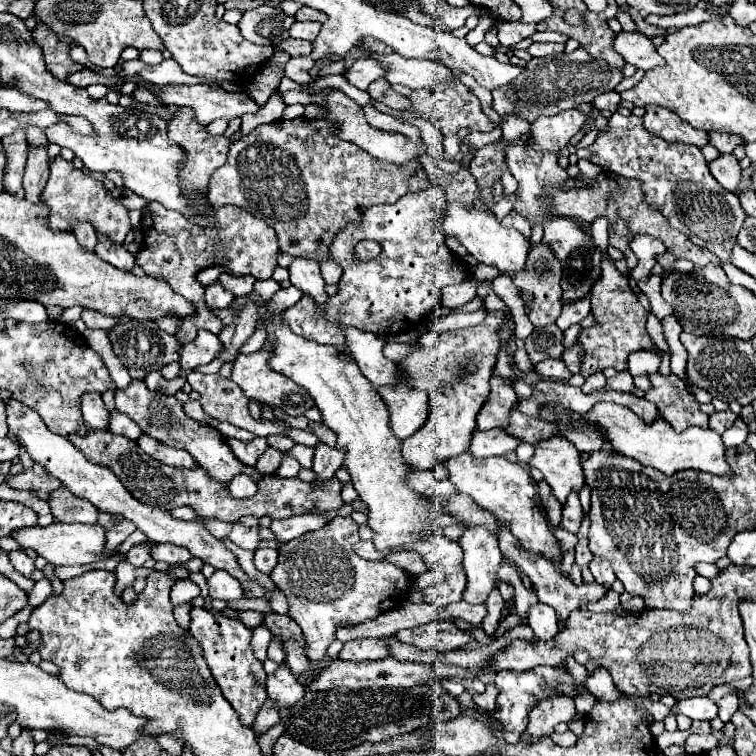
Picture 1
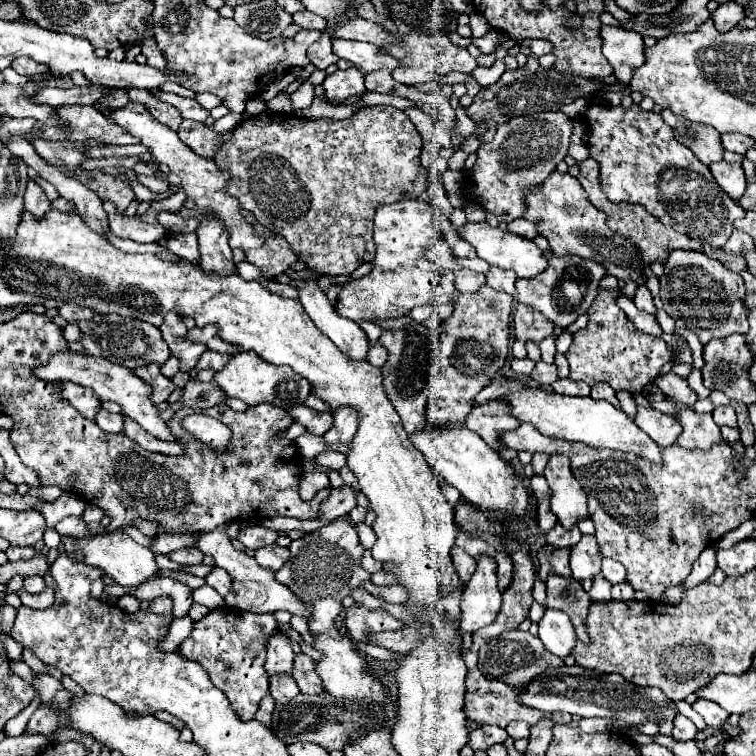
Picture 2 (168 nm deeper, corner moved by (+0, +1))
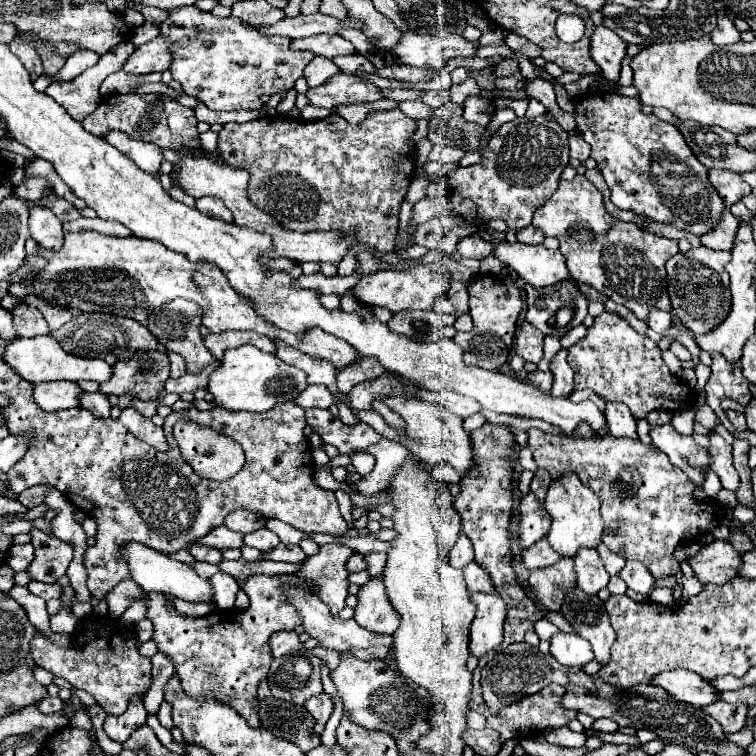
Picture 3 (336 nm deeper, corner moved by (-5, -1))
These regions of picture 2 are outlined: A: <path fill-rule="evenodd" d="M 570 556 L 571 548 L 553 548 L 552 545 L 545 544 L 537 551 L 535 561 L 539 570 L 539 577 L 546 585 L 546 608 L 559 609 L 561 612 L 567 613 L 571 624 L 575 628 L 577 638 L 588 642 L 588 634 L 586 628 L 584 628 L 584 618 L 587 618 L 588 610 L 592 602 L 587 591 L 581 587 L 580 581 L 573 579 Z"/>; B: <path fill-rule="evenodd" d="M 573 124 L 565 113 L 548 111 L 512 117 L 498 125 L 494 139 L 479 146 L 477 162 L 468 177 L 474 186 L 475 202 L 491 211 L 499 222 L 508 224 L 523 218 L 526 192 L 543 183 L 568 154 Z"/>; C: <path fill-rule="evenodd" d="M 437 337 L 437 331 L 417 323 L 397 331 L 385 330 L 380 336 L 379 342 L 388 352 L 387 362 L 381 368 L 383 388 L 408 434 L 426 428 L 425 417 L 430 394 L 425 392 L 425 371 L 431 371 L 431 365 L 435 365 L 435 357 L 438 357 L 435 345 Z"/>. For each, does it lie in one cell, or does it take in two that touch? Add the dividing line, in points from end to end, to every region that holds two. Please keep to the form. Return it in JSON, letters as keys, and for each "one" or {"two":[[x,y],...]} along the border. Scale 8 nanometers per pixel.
{"A":{"two":[[571,576],[552,573],[544,581]]},"B":"one","C":"one"}

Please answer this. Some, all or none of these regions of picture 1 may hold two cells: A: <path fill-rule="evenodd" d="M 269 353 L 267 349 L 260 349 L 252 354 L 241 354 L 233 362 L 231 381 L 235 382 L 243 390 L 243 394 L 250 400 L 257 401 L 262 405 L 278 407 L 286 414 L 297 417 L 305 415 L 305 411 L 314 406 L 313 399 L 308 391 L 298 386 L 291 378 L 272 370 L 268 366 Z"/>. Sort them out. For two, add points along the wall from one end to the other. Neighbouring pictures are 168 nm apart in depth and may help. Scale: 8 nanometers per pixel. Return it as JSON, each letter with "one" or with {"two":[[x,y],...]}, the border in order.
{"A":"one"}

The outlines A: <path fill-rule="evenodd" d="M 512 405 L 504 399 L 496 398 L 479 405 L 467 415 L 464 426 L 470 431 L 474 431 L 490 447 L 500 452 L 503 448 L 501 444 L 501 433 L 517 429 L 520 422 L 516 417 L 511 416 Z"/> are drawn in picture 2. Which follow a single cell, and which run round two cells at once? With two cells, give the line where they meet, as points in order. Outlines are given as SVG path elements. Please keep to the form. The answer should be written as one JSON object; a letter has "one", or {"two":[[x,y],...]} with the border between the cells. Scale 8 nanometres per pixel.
{"A":"one"}

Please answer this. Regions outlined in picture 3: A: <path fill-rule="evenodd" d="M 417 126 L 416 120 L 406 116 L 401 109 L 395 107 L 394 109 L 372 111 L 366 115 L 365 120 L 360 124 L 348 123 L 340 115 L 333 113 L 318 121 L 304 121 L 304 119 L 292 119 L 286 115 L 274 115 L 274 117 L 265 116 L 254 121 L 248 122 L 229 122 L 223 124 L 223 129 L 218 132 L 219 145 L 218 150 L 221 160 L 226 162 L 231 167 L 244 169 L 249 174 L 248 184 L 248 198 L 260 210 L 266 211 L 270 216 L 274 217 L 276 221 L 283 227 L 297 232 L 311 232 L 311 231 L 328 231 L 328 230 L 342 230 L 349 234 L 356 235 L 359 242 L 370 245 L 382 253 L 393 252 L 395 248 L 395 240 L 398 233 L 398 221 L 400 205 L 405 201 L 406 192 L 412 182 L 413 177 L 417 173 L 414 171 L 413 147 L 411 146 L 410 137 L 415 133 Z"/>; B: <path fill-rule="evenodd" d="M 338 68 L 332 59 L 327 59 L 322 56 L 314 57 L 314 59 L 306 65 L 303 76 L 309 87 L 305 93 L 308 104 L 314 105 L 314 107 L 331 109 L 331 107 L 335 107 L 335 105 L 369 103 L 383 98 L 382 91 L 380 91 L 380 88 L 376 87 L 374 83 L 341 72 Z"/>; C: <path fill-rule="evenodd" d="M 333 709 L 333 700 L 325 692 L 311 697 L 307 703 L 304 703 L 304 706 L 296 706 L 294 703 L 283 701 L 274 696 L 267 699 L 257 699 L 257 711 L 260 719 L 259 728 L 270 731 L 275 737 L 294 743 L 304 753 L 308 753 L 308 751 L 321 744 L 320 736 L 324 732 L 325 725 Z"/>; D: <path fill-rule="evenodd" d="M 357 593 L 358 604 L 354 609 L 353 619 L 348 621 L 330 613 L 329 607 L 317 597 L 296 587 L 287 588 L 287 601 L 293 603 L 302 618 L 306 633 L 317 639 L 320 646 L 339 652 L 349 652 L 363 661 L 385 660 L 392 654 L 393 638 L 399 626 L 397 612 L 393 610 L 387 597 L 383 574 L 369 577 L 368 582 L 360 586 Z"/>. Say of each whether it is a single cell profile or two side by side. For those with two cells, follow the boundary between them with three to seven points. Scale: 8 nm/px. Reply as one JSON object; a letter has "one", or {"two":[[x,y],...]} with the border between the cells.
{"A":"one","B":{"two":[[340,72],[328,82],[309,88]]},"C":{"two":[[304,706],[312,720],[312,732],[319,736]]},"D":{"two":[[353,617],[361,626],[373,632],[391,635]]}}

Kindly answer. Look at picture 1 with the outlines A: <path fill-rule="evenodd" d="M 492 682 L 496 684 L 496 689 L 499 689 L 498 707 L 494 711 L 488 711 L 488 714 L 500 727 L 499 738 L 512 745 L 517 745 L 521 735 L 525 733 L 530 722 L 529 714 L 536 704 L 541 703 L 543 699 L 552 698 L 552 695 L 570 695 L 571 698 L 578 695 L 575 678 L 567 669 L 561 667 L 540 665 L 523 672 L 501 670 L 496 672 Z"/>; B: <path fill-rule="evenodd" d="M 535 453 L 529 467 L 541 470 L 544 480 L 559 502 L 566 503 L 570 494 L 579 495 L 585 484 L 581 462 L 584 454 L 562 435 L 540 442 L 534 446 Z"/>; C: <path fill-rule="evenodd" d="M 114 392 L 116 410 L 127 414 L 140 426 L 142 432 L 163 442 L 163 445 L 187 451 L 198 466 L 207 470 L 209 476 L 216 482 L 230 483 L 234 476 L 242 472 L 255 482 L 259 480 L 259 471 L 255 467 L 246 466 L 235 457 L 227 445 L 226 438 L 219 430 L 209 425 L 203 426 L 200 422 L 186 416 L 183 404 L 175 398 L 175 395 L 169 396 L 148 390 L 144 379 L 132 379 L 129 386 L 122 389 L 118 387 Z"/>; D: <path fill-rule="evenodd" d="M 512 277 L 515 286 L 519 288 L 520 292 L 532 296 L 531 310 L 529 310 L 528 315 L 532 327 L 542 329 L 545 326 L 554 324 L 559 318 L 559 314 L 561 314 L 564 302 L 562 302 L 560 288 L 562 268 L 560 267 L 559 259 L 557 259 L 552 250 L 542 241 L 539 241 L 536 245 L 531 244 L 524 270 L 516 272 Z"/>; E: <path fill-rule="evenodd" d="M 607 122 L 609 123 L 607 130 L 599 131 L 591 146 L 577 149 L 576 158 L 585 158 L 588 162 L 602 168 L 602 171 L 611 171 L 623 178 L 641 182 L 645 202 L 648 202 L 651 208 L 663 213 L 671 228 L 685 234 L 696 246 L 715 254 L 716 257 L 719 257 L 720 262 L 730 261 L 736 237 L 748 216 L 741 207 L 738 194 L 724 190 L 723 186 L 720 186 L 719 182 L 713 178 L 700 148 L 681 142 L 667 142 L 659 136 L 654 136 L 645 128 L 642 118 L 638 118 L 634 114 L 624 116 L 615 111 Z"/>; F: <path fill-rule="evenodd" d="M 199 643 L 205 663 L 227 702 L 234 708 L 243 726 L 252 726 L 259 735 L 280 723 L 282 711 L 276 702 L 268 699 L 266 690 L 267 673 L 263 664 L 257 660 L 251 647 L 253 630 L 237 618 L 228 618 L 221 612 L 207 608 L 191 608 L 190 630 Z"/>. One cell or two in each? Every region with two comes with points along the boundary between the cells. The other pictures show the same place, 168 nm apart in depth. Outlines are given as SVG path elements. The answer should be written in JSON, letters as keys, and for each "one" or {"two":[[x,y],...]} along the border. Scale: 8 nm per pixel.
{"A":"one","B":"one","C":"one","D":"one","E":"one","F":{"two":[[268,699],[260,707],[252,725]]}}

